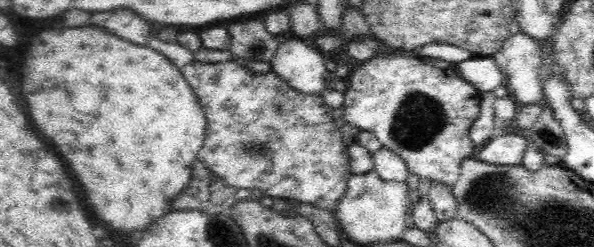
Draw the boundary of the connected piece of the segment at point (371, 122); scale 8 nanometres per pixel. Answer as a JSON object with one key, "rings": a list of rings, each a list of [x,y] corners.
{"rings":[[[420,56],[373,57],[350,79],[340,123],[373,133],[382,148],[405,161],[411,174],[452,188],[461,174],[461,162],[476,147],[470,130],[481,102],[480,92],[457,72],[456,63]]]}

